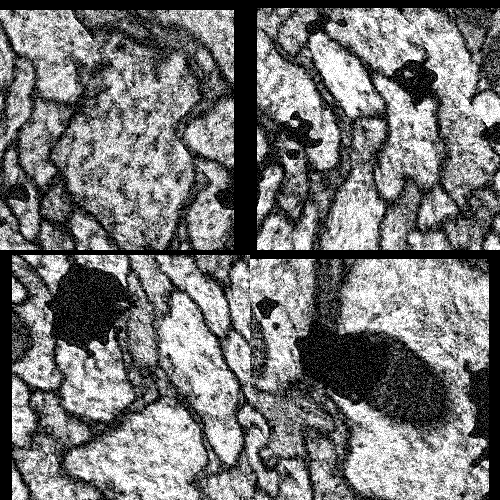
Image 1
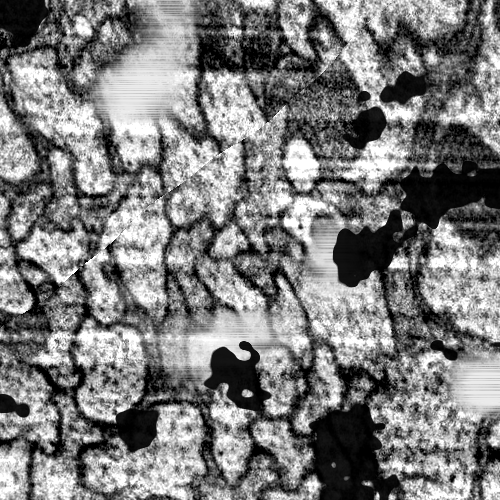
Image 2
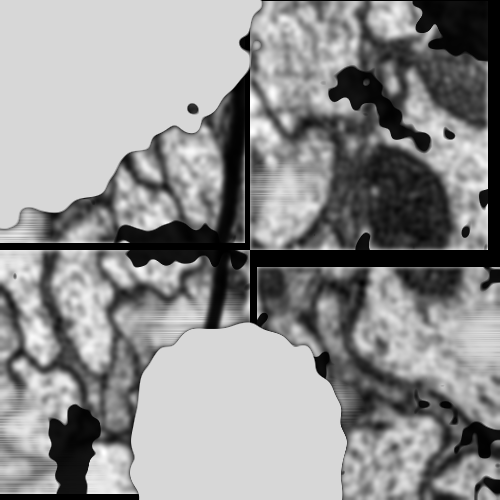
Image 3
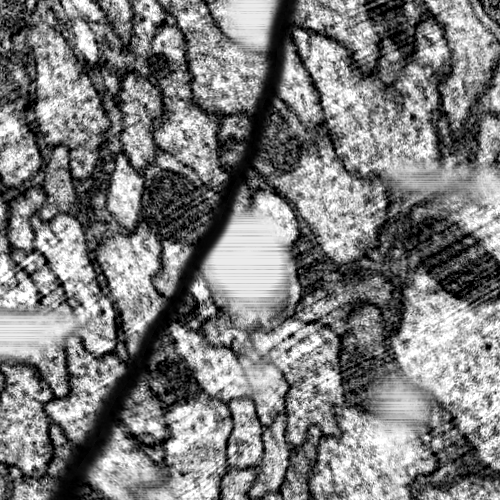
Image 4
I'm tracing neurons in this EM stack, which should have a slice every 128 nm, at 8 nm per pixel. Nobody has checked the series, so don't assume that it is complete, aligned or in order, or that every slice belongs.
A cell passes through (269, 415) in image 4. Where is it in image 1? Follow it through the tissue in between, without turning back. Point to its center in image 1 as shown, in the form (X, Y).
(247, 319)

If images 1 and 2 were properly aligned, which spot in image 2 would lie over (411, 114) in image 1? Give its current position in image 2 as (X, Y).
(178, 137)

